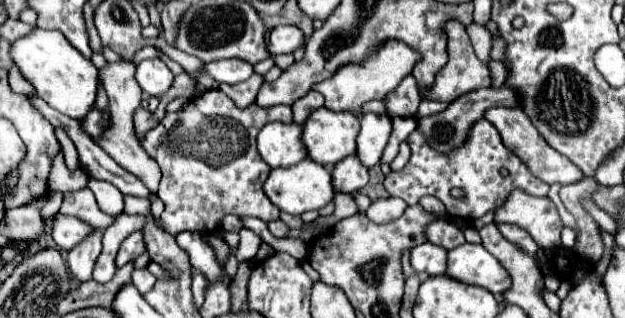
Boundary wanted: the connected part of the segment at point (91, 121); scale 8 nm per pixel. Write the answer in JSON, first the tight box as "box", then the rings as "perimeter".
{"box":[82,109,108,139],"perimeter":[[[92,109],[92,115],[82,121],[82,129],[88,131],[88,135],[94,139],[96,135],[104,133],[104,127],[108,127],[108,113],[100,113],[98,109]]]}

